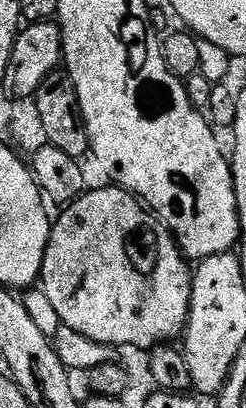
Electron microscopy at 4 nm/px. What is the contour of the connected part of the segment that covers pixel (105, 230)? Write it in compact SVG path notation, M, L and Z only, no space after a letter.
M109 185L110 187L98 187L87 189L78 196L72 203L65 204L61 208L62 216L53 220L50 229L50 240L48 249L44 253L44 265L40 276L40 289L52 301L56 313L60 317L62 326L68 329L74 329L84 337L91 338L92 341L107 343L118 348L122 345L136 345L145 349L153 349L158 344L169 344L174 341L181 331L185 332L190 318L190 298L192 297L192 267L188 262L182 250L178 247L178 240L170 230L166 228L165 223L138 198L137 195L131 195L123 187Z

